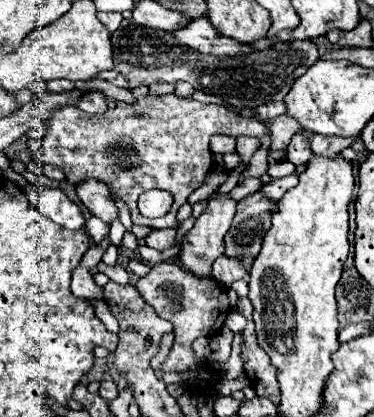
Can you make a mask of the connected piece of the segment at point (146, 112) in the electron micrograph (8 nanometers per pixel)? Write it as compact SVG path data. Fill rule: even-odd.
M148 93L146 97L138 97L136 103L116 101L116 107L108 109L100 117L92 117L72 105L58 107L56 111L52 111L46 123L46 135L40 151L36 151L32 157L40 165L60 167L66 175L66 181L72 185L84 183L88 179L104 181L110 193L128 205L134 225L164 229L178 225L176 211L214 169L210 137L216 133L234 139L242 135L262 139L268 135L268 129L264 123L244 119L222 105L204 105L200 101L178 97L174 93ZM122 141L132 141L132 147L124 147ZM154 187L168 189L174 195L170 213L160 219L142 217L136 207L140 193Z

